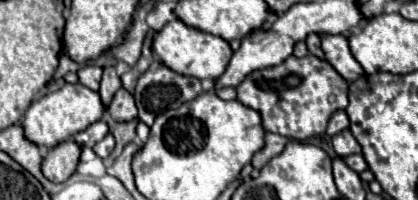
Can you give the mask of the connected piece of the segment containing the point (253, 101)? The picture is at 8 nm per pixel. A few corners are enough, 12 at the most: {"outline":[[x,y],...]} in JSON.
{"outline":[[314,54],[256,70],[236,90],[266,132],[324,134],[348,82]]}

